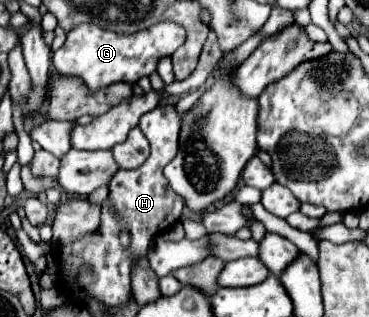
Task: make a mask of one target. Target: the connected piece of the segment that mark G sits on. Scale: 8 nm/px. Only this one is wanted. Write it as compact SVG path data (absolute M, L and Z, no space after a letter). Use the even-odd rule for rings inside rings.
M161 21L157 25L151 25L131 35L111 33L97 25L87 23L87 25L77 25L71 33L67 33L63 47L53 53L51 61L59 75L77 77L83 81L83 85L89 91L93 91L93 87L101 89L119 81L135 83L141 77L149 77L151 73L157 71L157 63L163 57L171 57L183 45L183 41L185 41L185 29L175 21ZM149 31L159 31L159 35ZM93 77L99 77L99 79L93 79Z

